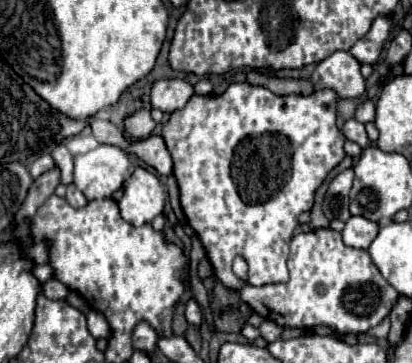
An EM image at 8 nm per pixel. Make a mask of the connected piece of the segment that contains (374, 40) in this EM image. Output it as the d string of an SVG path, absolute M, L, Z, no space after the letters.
M380 16L374 20L372 28L364 38L360 38L348 52L360 62L360 64L374 64L380 58L382 44L388 38L390 32L390 20L392 16Z

